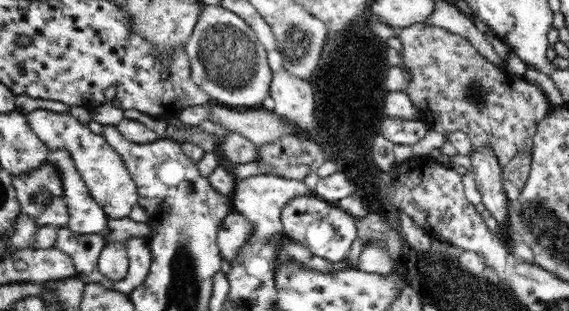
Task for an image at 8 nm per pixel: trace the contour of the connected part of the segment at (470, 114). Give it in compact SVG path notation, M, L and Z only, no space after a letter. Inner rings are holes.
M426 22L413 23L405 28L397 28L397 38L402 43L399 52L404 67L412 75L405 92L413 101L420 120L438 133L463 131L476 148L494 148L500 168L506 167L516 155L530 154L538 122L549 114L552 104L538 83L518 77L488 61L464 37Z

